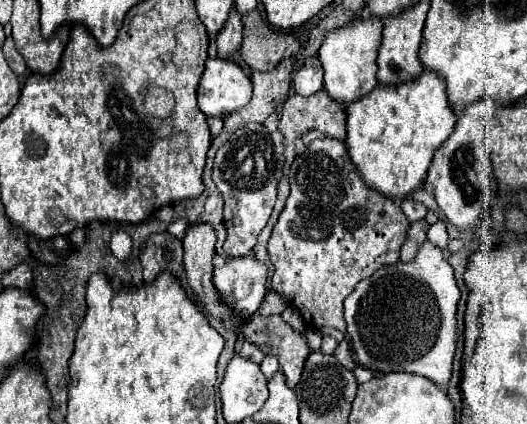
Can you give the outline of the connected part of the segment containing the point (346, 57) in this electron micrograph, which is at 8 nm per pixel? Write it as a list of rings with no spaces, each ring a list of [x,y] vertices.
[[[357,18],[345,28],[329,32],[323,46],[319,48],[319,60],[325,70],[325,90],[329,98],[335,104],[339,104],[343,110],[351,102],[367,96],[377,84],[375,74],[377,74],[381,30],[383,30],[383,22],[379,18]]]

